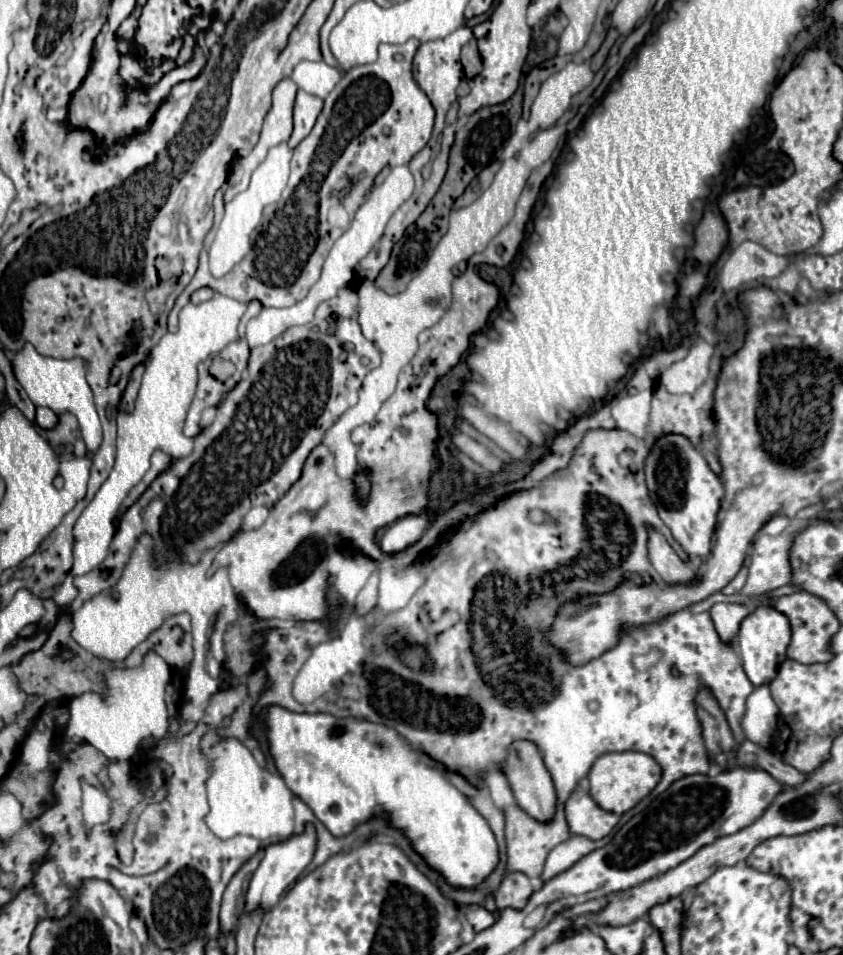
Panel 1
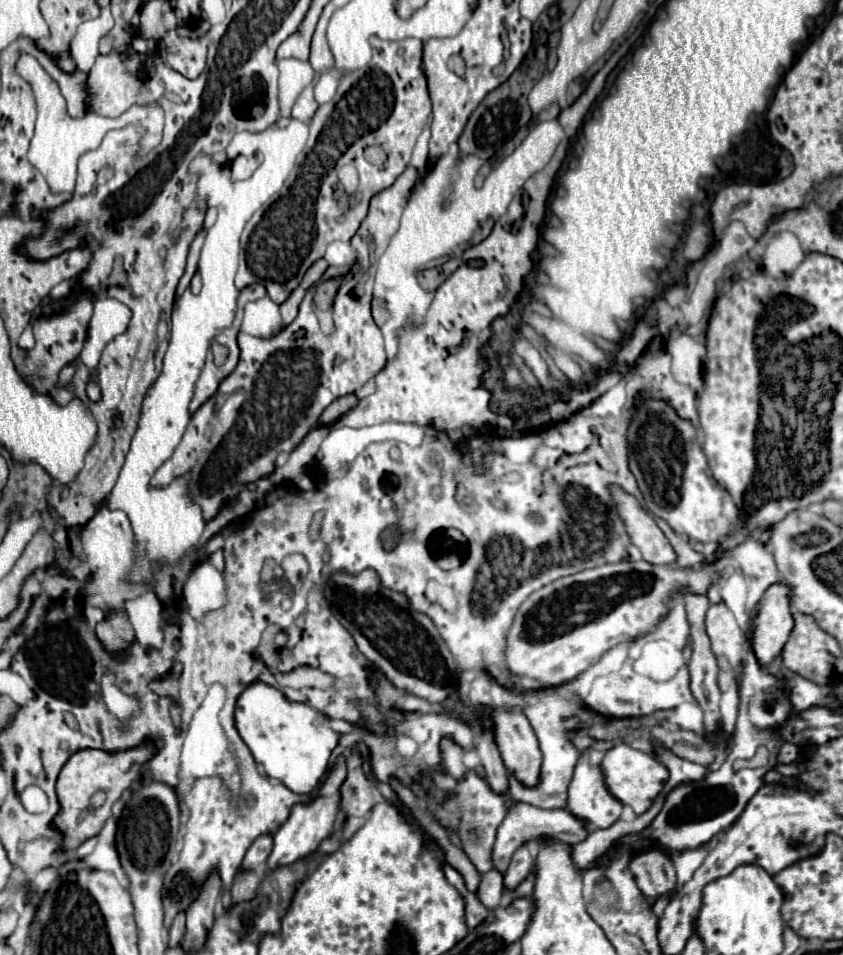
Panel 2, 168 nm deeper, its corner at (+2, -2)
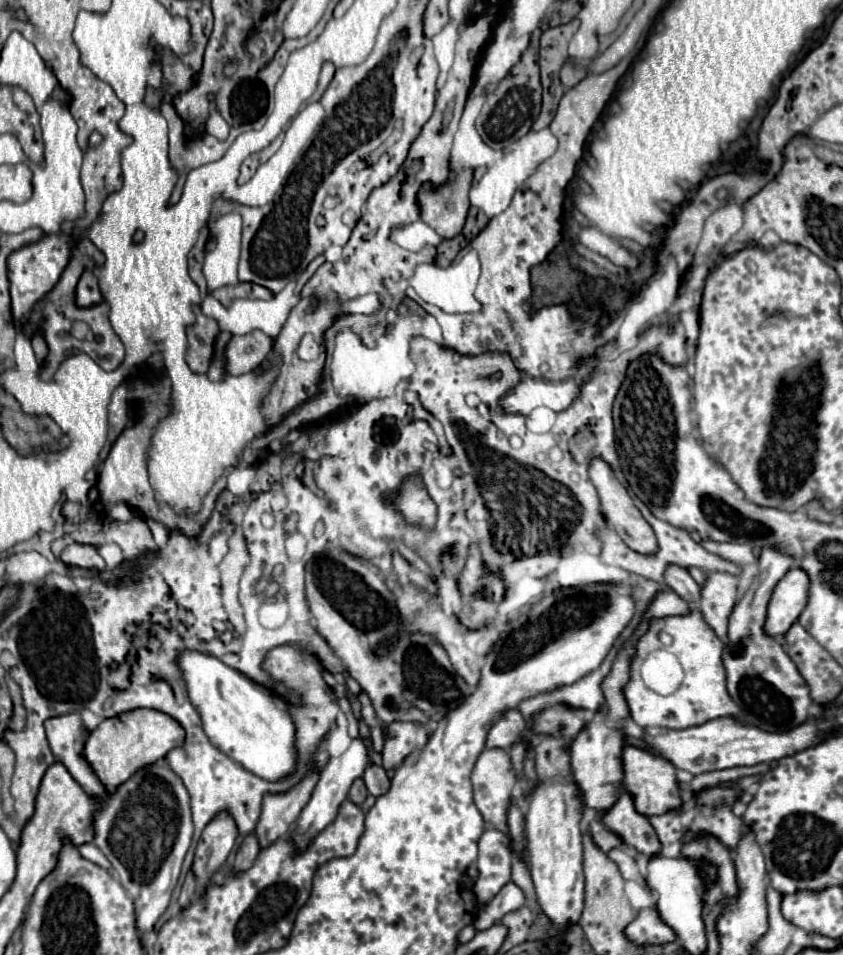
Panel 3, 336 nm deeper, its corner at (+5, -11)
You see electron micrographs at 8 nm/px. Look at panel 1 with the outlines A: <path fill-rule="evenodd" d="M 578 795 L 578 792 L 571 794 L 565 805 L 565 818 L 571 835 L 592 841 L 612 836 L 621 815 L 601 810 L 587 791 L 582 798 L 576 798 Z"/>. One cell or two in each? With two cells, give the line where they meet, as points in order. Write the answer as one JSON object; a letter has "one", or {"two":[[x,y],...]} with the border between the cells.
{"A":"one"}

